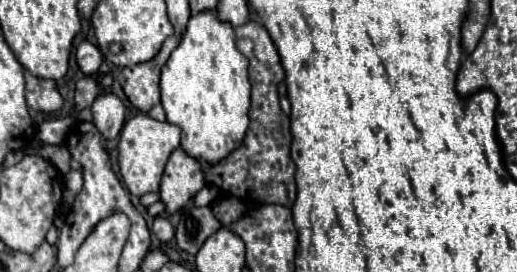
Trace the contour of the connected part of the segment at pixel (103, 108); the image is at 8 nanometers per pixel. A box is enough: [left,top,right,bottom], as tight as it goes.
[91,94,125,140]

